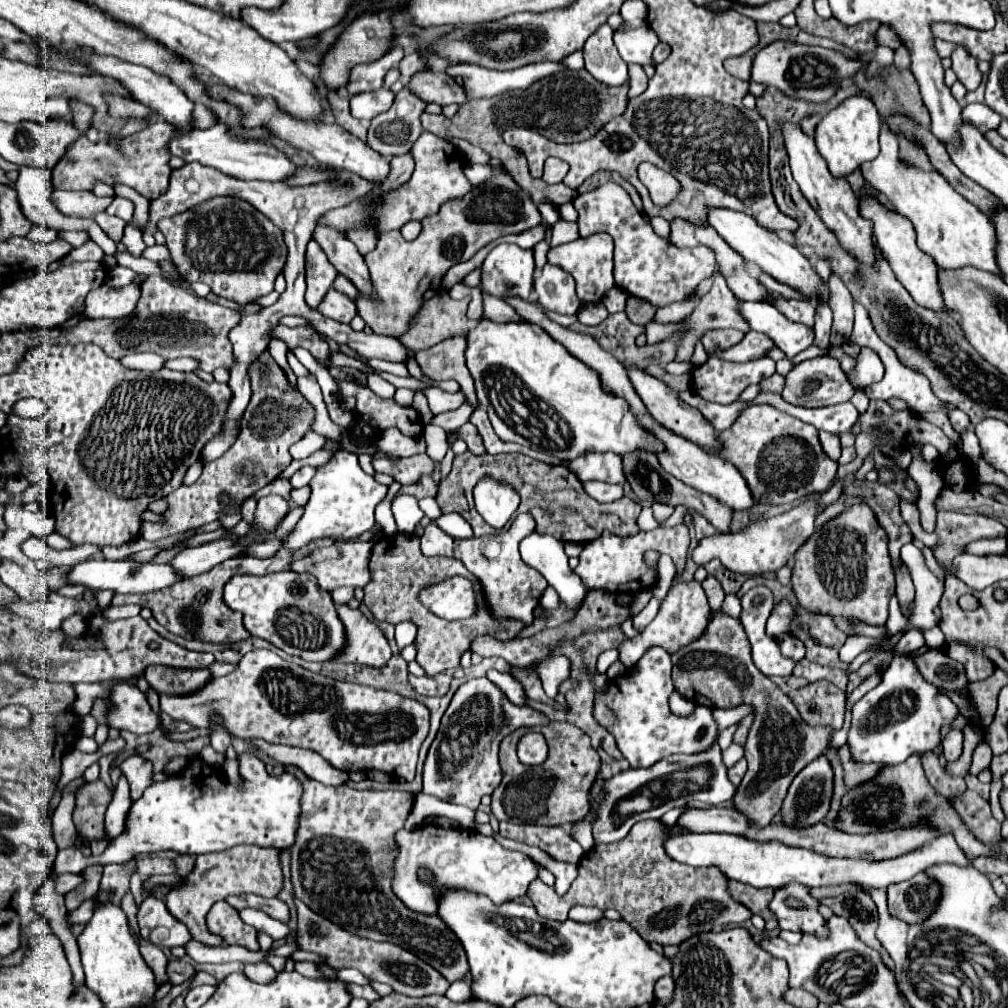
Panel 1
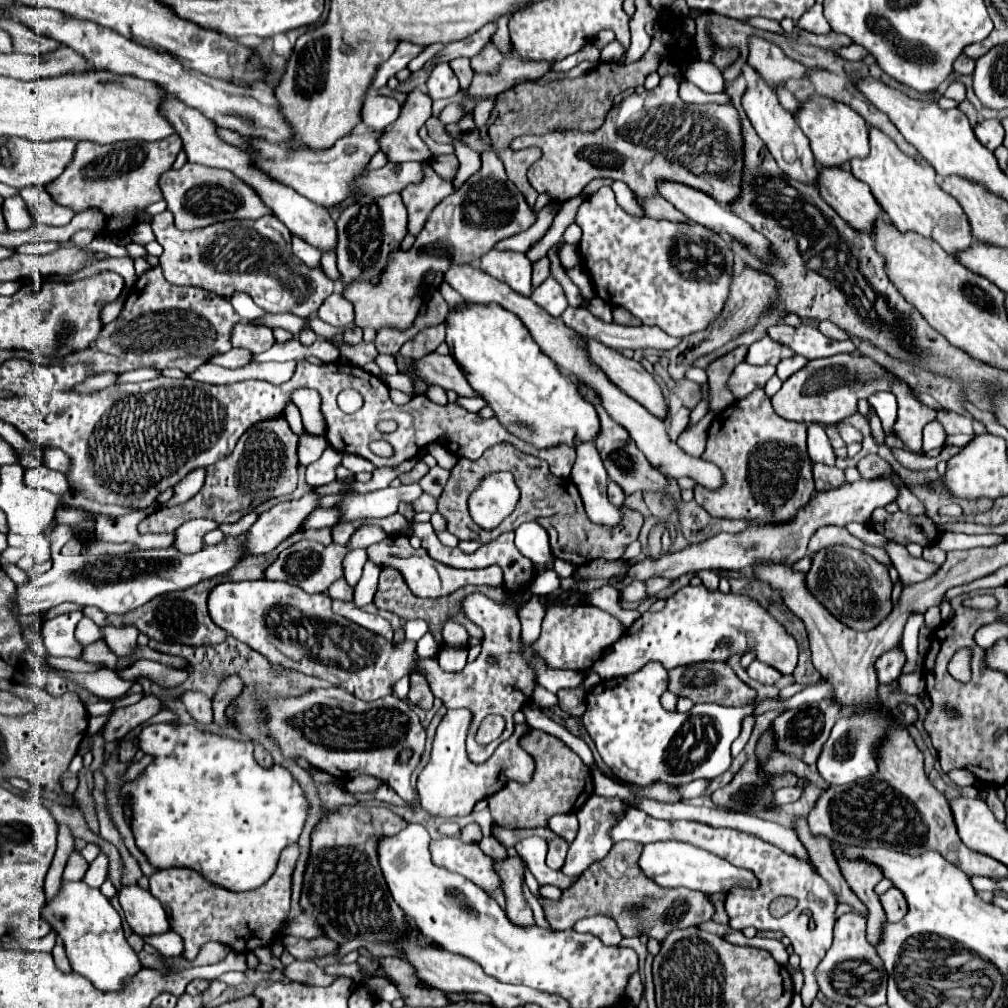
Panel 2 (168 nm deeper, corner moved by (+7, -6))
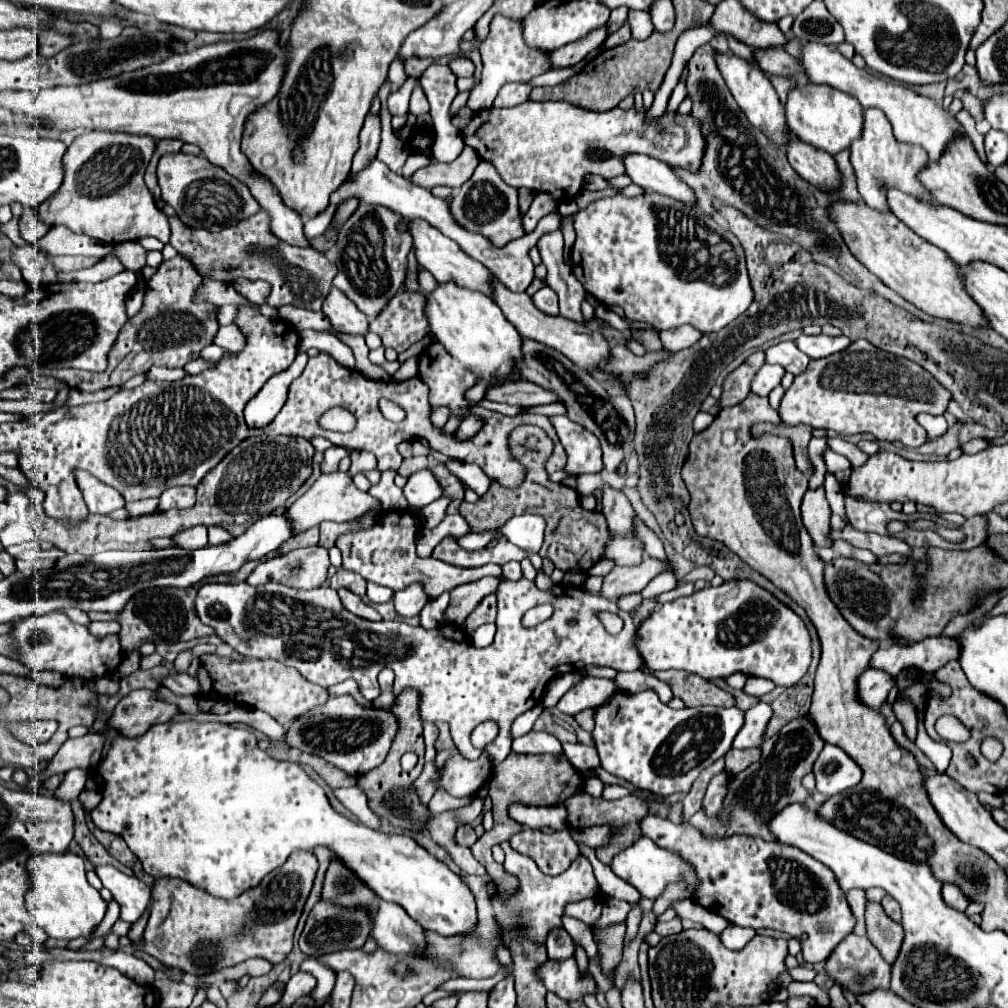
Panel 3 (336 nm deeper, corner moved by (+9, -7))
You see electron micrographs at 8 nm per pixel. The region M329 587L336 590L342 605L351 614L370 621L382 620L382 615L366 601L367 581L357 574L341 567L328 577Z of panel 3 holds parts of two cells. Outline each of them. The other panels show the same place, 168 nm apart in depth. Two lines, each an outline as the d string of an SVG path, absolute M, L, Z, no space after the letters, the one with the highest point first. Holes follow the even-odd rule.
M341 567L335 571L332 577L328 577L328 581L329 587L332 587L333 590L337 591L340 588L346 588L360 596L360 598L366 599L367 581L356 572Z
M340 588L337 590L337 593L338 597L340 597L340 601L342 601L342 605L344 605L344 608L349 610L351 614L356 614L359 618L370 621L382 620L382 615L375 610L366 599L360 598L360 596L346 588Z

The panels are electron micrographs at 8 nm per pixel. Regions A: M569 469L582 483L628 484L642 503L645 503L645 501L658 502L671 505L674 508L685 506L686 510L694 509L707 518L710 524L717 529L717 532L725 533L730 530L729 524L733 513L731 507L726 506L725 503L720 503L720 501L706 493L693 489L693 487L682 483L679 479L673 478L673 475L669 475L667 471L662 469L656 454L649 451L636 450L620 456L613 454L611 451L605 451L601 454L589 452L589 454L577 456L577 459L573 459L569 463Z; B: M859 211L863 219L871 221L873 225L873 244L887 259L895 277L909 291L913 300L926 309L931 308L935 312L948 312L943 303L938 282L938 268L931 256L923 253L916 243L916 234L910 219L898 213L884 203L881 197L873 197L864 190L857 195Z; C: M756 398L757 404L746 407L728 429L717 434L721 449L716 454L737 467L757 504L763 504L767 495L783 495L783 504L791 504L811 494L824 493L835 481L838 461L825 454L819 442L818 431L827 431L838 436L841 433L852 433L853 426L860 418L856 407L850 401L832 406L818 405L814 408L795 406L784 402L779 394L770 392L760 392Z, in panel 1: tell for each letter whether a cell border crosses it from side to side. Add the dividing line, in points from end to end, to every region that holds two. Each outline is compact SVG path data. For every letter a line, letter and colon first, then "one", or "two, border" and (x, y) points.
A: two, border (620, 455), (622, 469), (626, 483)
B: one
C: two, border (757, 404), (761, 402), (772, 404), (805, 422), (809, 422), (818, 430)

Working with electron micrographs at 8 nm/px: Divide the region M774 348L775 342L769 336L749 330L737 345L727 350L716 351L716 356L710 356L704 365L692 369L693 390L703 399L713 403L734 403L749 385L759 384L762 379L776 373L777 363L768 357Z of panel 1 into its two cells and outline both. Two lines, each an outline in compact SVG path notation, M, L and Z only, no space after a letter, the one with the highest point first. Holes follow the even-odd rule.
M749 330L737 345L730 349L716 351L717 358L724 361L746 362L768 356L776 348L769 336L759 331Z
M710 356L704 365L692 369L692 388L707 401L727 405L738 400L739 395L752 383L759 384L762 379L776 373L776 364L768 356L746 362L724 361L717 356Z

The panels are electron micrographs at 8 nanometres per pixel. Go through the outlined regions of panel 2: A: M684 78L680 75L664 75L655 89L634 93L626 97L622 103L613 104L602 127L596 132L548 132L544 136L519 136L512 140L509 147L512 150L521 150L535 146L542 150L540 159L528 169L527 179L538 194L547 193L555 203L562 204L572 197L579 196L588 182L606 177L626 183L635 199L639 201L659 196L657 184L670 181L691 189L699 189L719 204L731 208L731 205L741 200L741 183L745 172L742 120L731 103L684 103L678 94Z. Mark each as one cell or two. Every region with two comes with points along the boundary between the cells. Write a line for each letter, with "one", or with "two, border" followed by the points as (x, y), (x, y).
A: one

